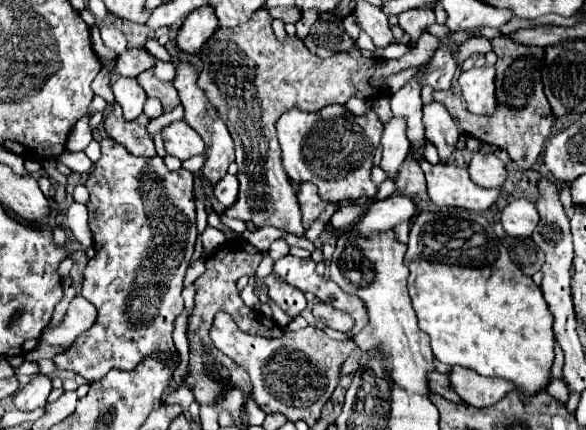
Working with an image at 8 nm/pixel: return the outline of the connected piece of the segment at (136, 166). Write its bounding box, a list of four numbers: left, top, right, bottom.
[54,138,196,382]

